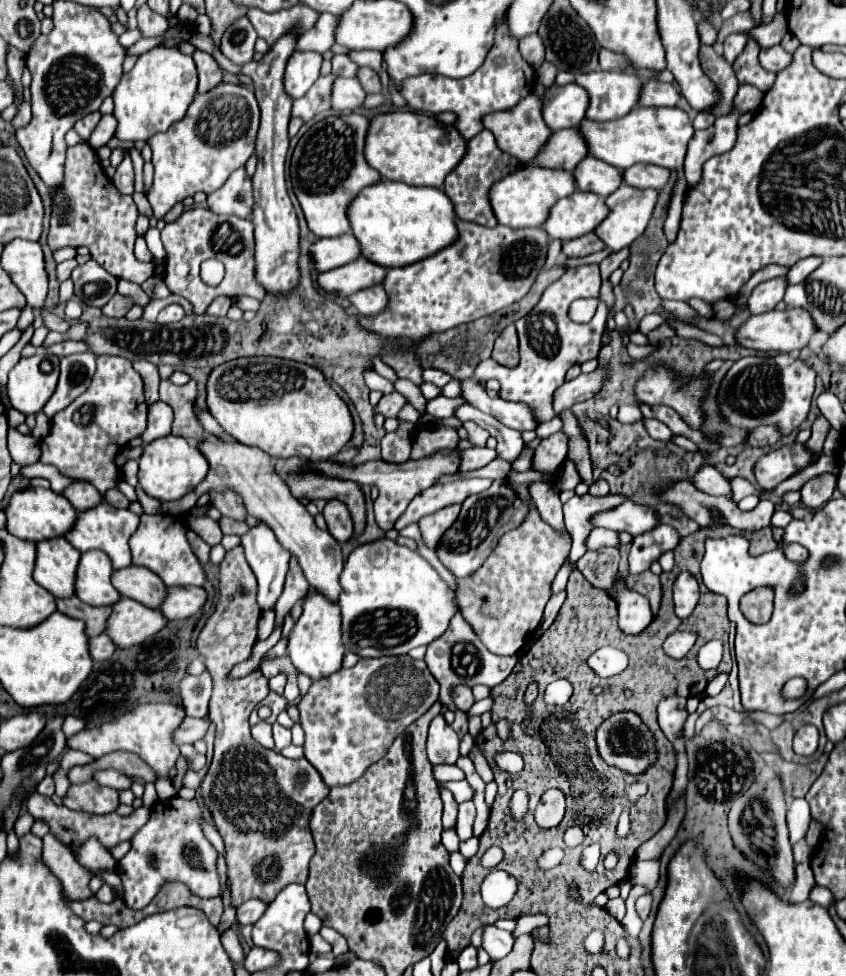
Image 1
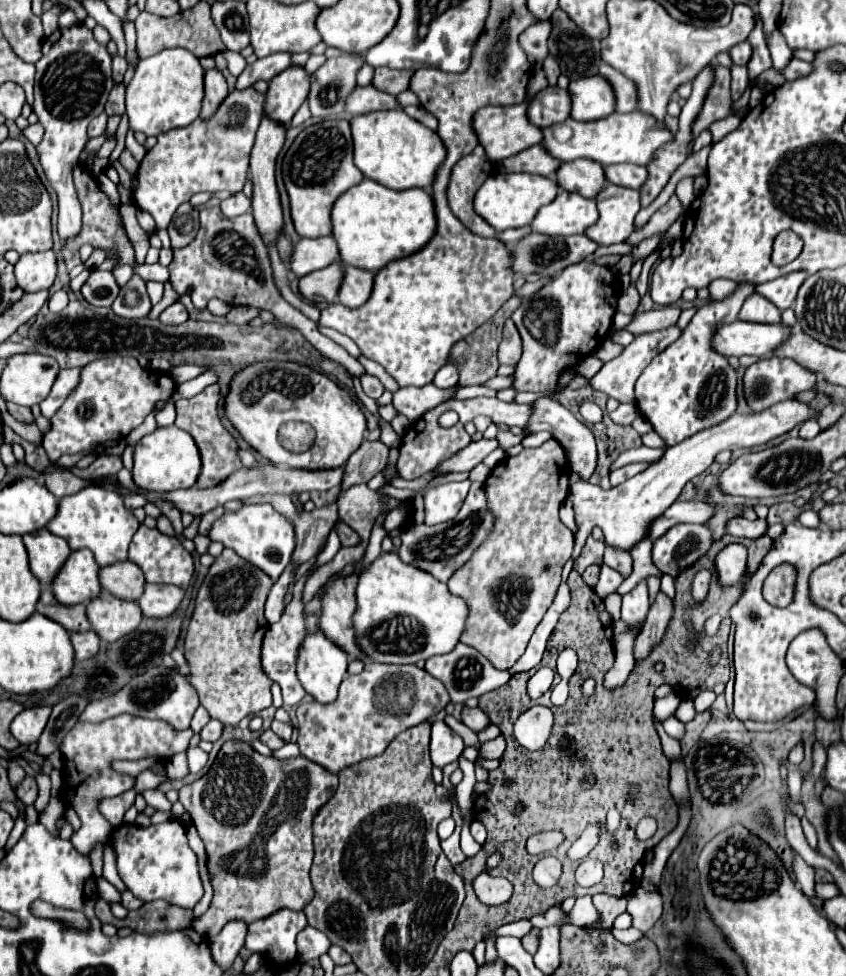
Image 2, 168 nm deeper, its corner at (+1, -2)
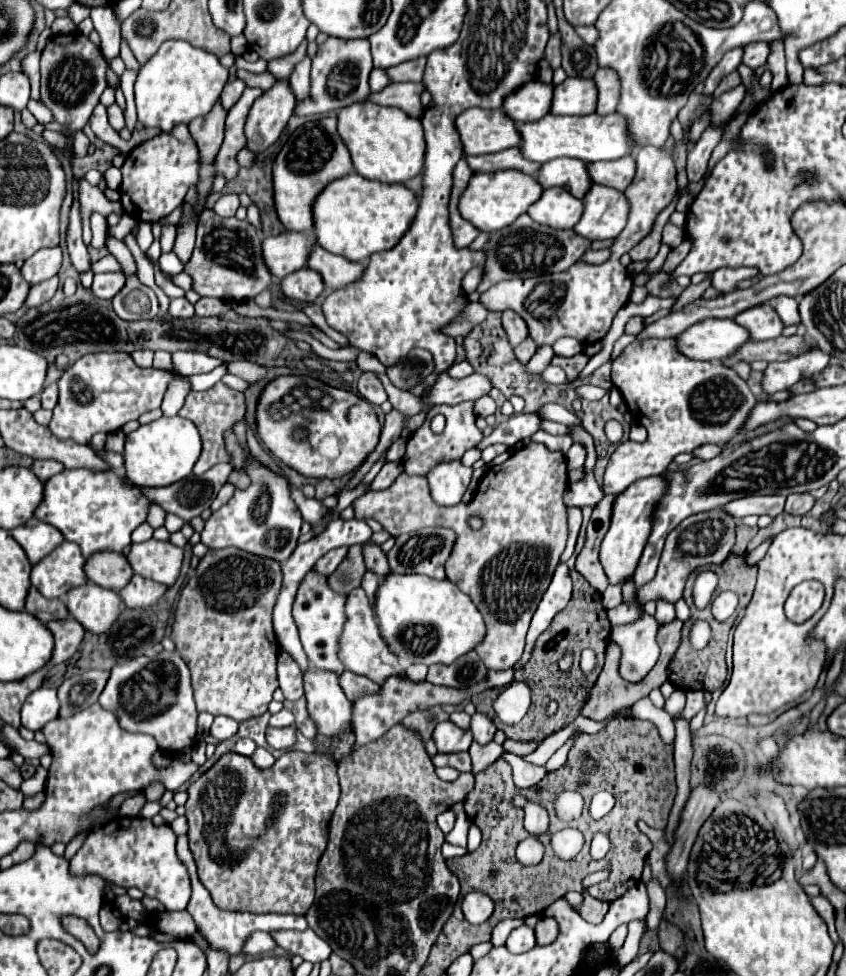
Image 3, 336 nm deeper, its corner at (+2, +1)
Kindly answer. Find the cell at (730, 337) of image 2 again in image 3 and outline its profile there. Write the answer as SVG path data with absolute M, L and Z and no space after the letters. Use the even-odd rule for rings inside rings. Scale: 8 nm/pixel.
M708 318L692 324L676 336L676 348L680 354L692 360L724 360L734 354L742 342L748 342L748 334L730 318Z

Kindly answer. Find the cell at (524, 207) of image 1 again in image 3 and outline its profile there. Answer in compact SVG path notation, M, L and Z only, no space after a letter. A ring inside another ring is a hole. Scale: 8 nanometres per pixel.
M500 170L494 174L474 174L466 190L460 194L458 210L464 220L476 226L480 232L494 232L502 226L510 226L514 218L524 214L532 202L542 196L542 186L536 178L522 174L520 170Z

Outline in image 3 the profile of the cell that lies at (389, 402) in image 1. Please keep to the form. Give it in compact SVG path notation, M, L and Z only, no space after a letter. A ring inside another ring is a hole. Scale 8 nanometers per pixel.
M444 372L440 374L440 380L430 388L430 394L426 396L426 400L432 404L452 404L454 406L464 400L478 400L490 394L492 388L494 384L484 374L472 374L470 378L454 380Z

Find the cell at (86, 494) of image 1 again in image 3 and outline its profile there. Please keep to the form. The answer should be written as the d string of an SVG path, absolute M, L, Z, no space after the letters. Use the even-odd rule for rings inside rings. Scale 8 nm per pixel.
M50 458L48 460L34 460L34 464L32 464L32 472L42 482L46 482L46 478L50 478L50 476L62 472L62 470L64 470L64 466L60 462L56 462L56 460L50 460Z

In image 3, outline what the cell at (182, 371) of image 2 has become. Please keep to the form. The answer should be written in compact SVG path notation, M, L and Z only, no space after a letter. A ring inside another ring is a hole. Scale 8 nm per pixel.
M234 360L226 364L228 373L240 376L248 383L255 383L263 380L267 373L266 367L250 362L249 360Z

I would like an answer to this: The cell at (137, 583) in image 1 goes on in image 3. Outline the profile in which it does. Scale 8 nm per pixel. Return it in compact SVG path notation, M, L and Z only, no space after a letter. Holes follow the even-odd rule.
M110 552L92 554L86 560L84 568L90 582L110 590L120 590L134 576L124 554L110 554Z

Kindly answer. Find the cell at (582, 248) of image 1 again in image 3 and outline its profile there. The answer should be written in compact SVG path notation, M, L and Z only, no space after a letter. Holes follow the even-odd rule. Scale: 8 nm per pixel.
M528 214L518 216L510 226L490 234L484 252L486 262L482 266L484 274L478 284L478 292L486 292L490 286L510 280L510 278L534 278L538 274L554 274L568 270L582 254L590 248L590 240L582 238L574 230L554 230L550 226L536 224Z

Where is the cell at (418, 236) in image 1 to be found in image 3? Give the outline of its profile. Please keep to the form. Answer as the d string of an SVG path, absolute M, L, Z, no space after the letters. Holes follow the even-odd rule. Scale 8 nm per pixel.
M356 172L332 180L312 202L312 220L318 246L344 256L352 262L364 262L374 252L390 250L398 244L418 210L416 194L404 184L384 184L366 180Z

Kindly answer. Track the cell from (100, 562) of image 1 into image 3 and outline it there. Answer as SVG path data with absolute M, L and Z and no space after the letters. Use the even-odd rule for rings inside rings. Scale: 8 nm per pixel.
M62 542L32 566L30 584L46 598L64 598L68 590L88 582L84 562L74 542Z

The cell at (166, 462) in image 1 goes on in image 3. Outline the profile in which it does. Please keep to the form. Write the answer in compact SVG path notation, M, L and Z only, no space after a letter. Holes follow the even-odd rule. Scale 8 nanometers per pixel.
M162 416L160 420L144 424L126 436L126 446L124 446L126 478L132 484L144 488L170 486L192 472L200 448L202 448L200 434L190 420L184 420L180 416L172 416L172 418Z

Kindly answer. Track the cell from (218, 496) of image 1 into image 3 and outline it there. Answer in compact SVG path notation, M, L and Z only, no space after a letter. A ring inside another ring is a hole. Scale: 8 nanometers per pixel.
M218 382L216 386L212 386L206 392L190 392L188 394L188 398L186 398L186 402L184 402L184 406L178 414L182 418L192 420L196 424L198 432L200 432L200 438L202 438L202 454L200 454L198 462L194 464L194 470L192 470L194 476L204 474L210 466L214 466L218 462L228 462L228 454L226 454L226 448L224 448L224 436L222 434L224 434L224 430L232 428L236 420L244 418L244 412L246 412L244 394L228 388L222 382Z

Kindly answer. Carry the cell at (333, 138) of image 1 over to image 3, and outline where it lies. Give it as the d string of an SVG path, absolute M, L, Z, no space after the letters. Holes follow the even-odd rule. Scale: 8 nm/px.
M326 116L316 122L306 122L304 126L296 128L288 142L282 146L280 154L274 160L272 182L274 182L274 208L278 220L292 232L312 230L314 222L310 220L310 206L318 192L334 178L346 176L352 172L350 154L344 142L338 138L336 132L336 118Z

